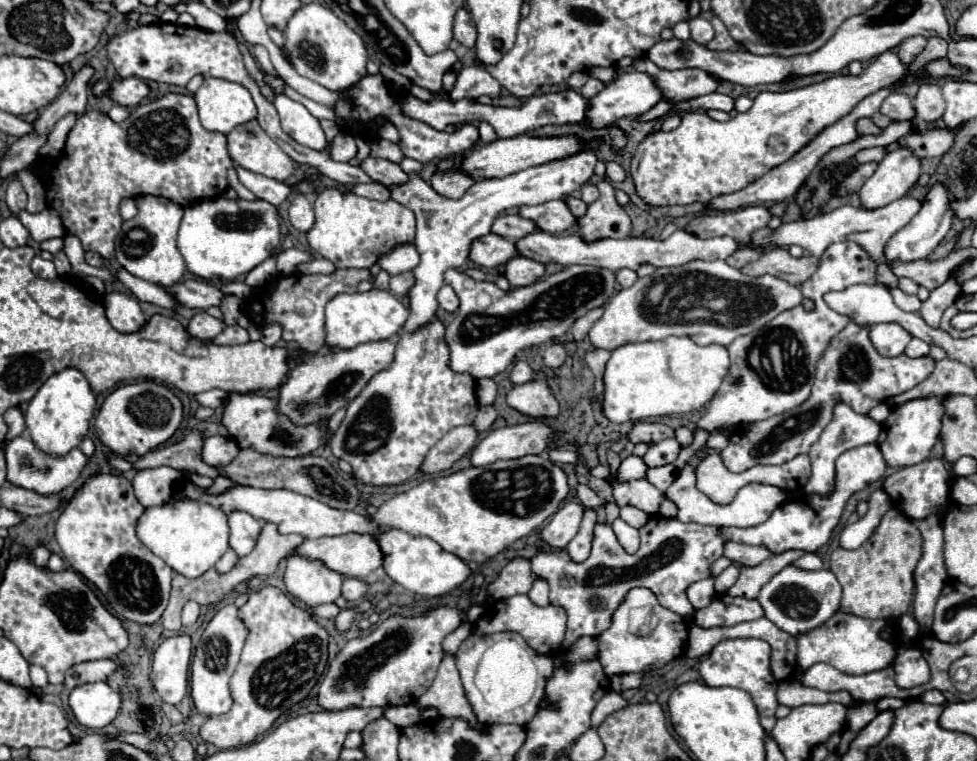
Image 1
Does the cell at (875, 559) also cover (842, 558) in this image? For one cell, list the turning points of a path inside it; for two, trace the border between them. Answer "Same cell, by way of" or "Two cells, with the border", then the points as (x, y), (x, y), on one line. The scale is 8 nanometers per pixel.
Same cell, by way of (867, 566)

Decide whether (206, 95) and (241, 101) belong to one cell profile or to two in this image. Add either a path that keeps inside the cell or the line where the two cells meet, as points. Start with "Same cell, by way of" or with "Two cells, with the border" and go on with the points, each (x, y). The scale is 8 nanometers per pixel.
Same cell, by way of (222, 104)

